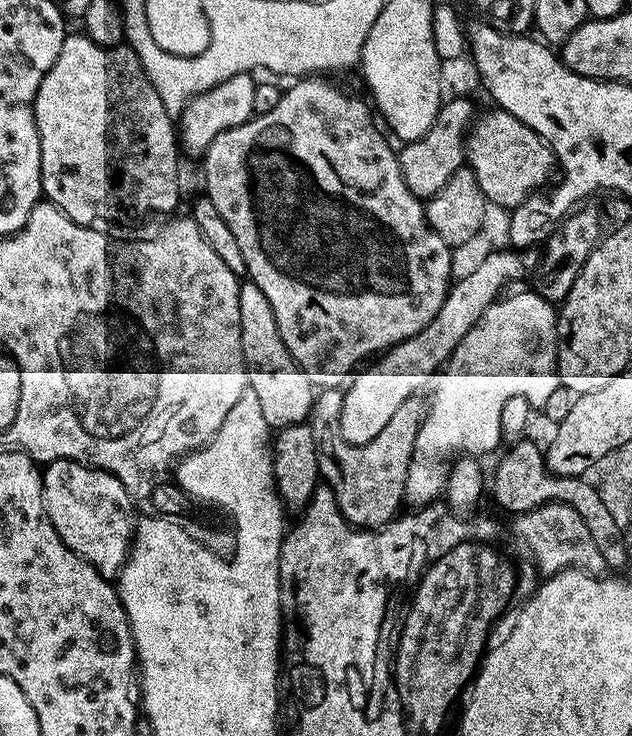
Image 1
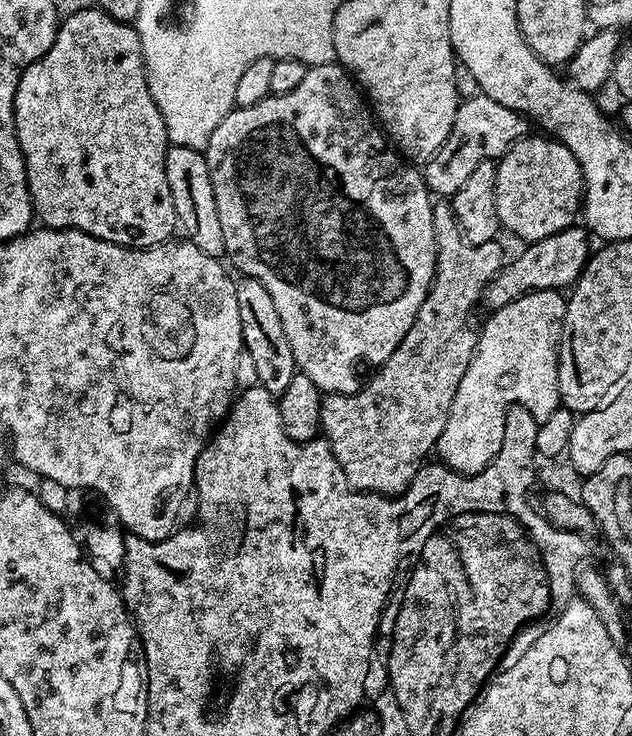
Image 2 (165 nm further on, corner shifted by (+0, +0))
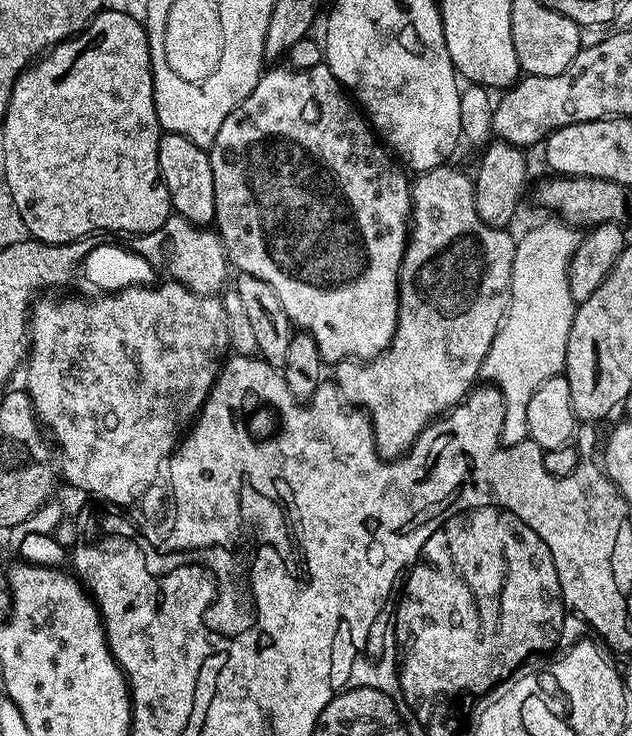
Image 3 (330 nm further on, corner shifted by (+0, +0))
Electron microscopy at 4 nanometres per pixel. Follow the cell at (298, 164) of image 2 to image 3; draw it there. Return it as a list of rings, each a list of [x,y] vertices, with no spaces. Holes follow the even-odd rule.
[[[287,66],[269,68],[272,69],[265,76],[263,73],[257,79],[251,94],[228,115],[226,122],[222,122],[218,129],[218,138],[214,138],[212,147],[207,149],[210,170],[214,174],[215,231],[220,234],[220,241],[228,252],[231,267],[237,273],[245,272],[254,278],[262,278],[262,282],[270,282],[274,294],[278,294],[278,302],[282,302],[282,310],[286,310],[288,321],[299,331],[310,334],[314,342],[318,342],[320,357],[325,362],[334,366],[339,360],[372,360],[388,349],[398,322],[400,267],[408,245],[412,214],[409,173],[393,159],[389,149],[381,143],[362,115],[361,109],[349,99],[346,89],[336,81],[327,66],[314,70],[296,70]]]

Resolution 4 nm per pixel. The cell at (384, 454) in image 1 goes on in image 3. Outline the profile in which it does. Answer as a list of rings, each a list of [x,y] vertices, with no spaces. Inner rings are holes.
[[[441,166],[419,173],[411,181],[410,231],[400,267],[398,322],[390,346],[372,360],[339,360],[334,365],[336,387],[349,405],[367,411],[372,420],[376,452],[385,460],[397,459],[411,450],[422,430],[455,408],[472,391],[512,297],[516,240],[511,231],[486,226],[478,218],[473,177],[452,167]]]

